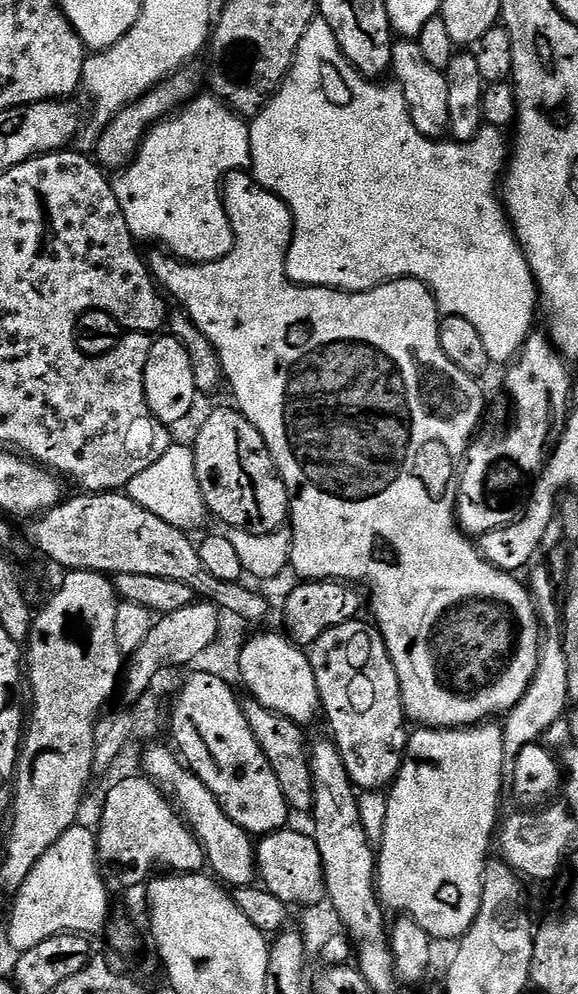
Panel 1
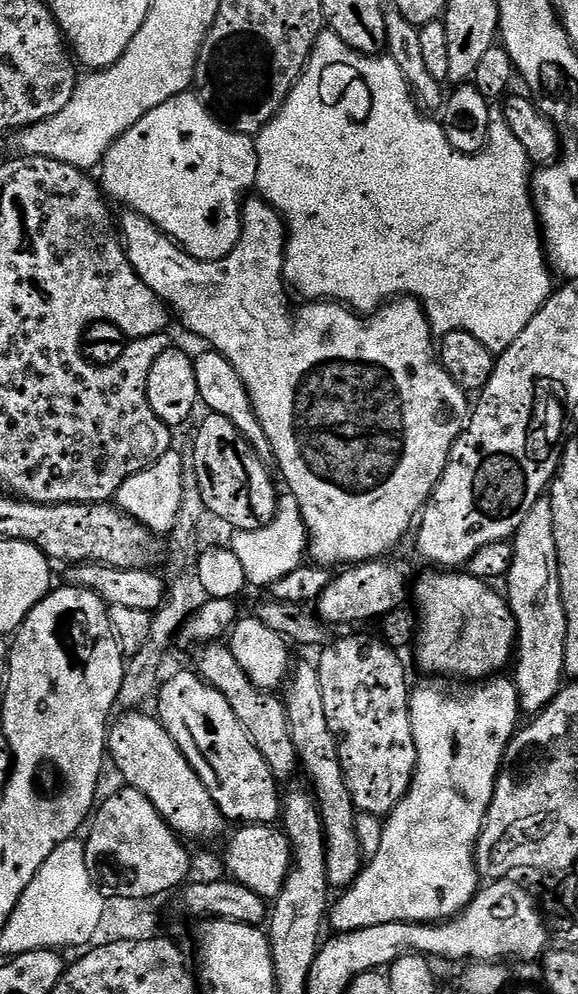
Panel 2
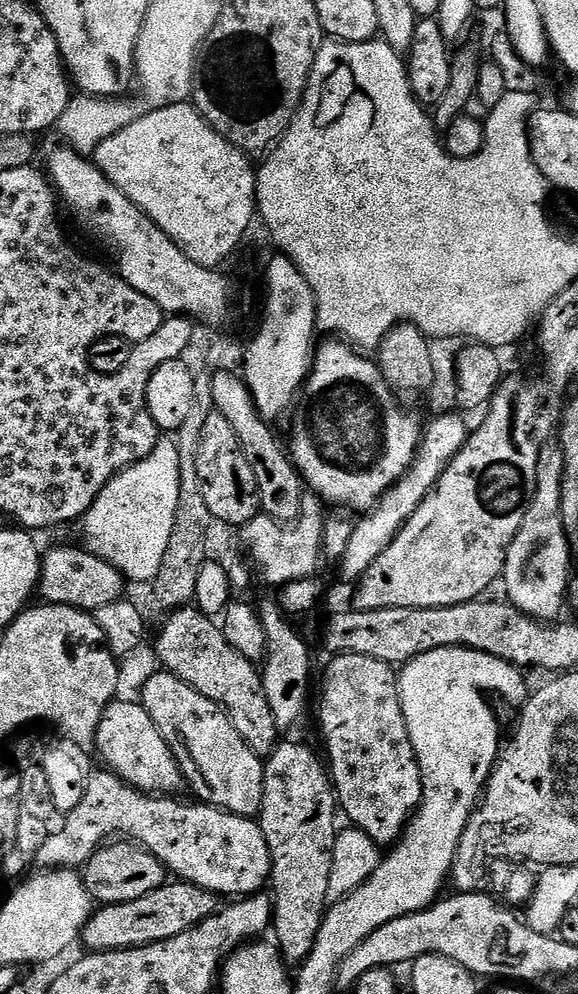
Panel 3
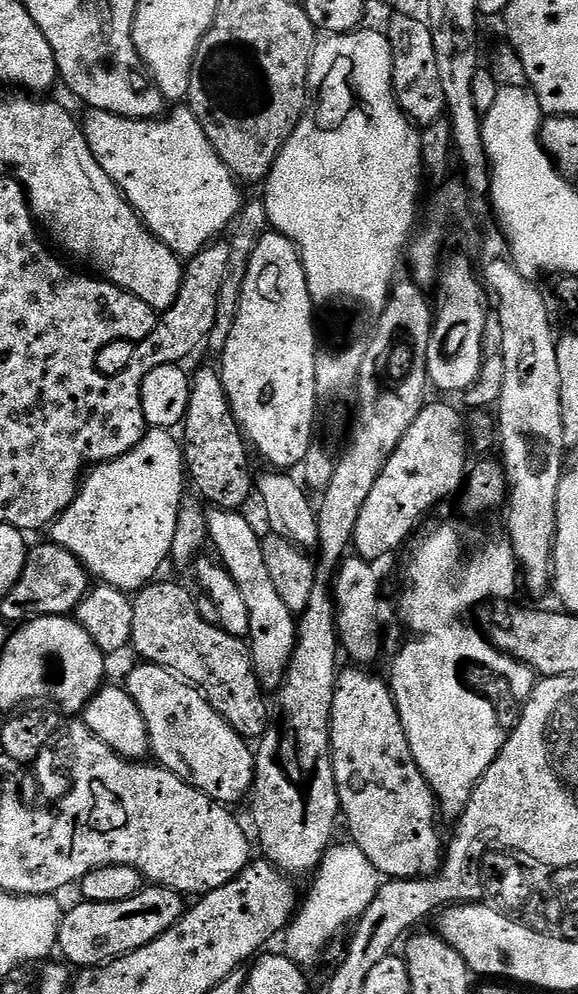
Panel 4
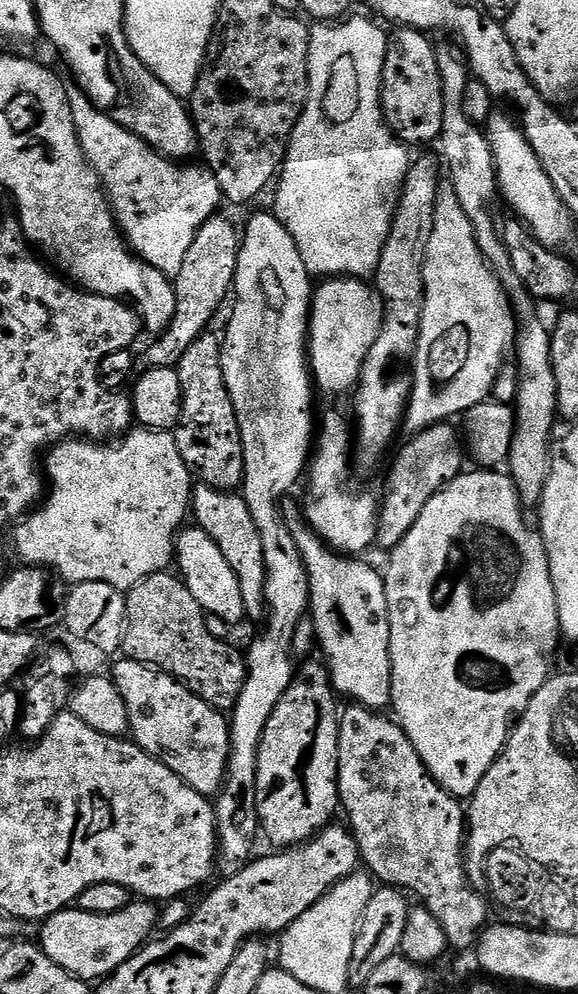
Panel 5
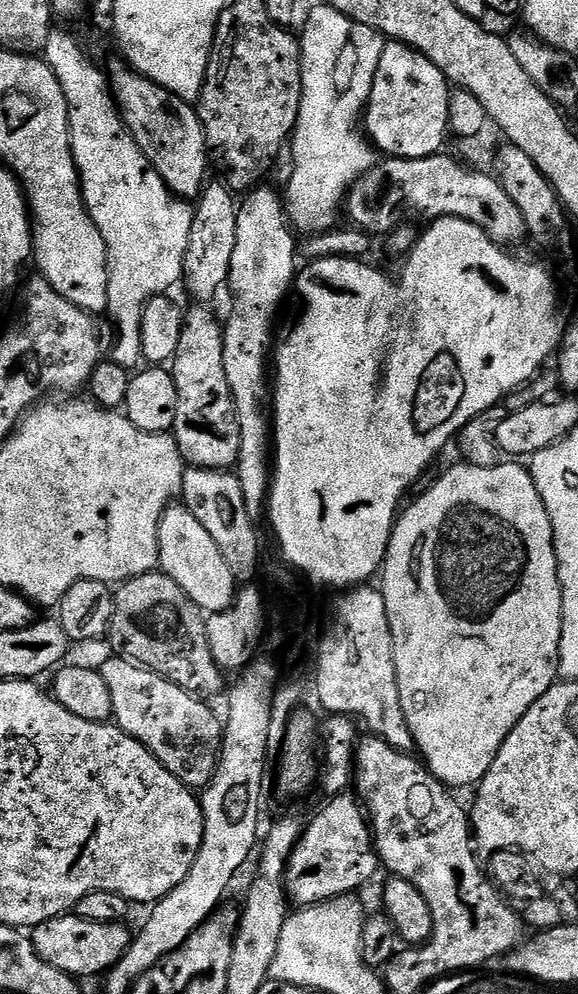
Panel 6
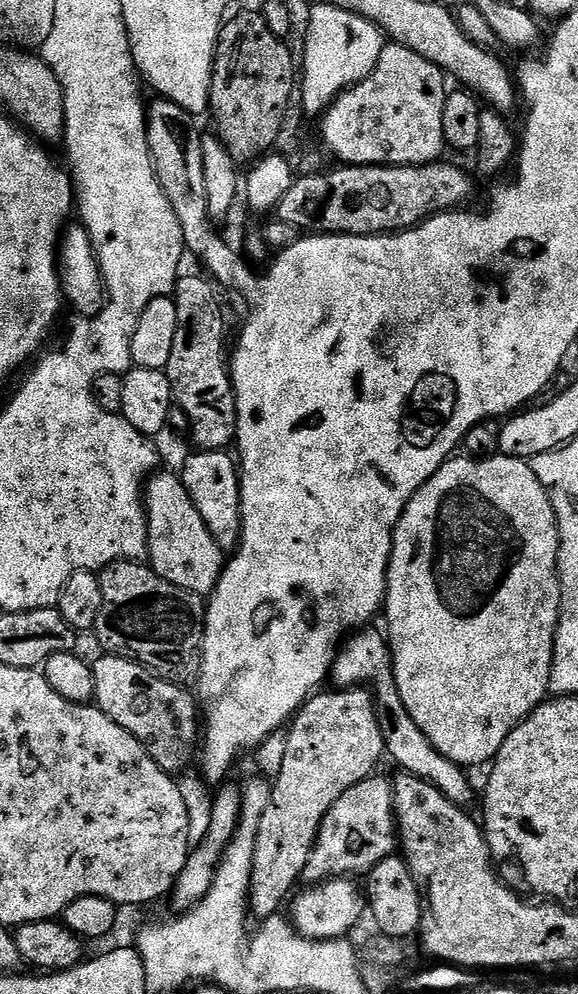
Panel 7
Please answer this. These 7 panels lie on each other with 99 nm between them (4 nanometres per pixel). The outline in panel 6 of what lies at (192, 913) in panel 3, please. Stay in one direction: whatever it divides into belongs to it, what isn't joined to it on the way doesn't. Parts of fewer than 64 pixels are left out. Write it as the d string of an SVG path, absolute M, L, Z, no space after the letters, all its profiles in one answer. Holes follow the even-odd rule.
M65 914L63 916L55 916L46 922L42 922L36 928L31 929L32 945L34 950L38 950L38 954L45 962L50 962L50 966L58 966L58 970L62 970L66 974L77 978L85 978L84 976L96 976L107 973L116 967L118 961L128 953L130 943L130 932L128 936L129 925L124 922L115 924L103 924L102 922L90 922L86 918L75 914Z

